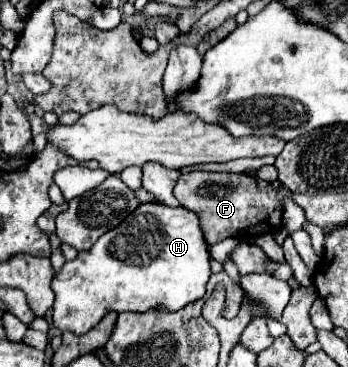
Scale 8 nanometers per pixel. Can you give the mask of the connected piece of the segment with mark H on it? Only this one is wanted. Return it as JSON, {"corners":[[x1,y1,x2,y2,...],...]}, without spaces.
{"corners":[[141,203,135,213,129,215,121,227,107,231,89,249,79,251,77,259,67,261,53,277,53,325,61,331,73,331,77,335,93,329,109,311,149,311,167,309,177,311,187,303,193,303,205,295,205,285,211,277,211,253,209,243,201,231,201,219,185,207,169,207,163,203]]}

